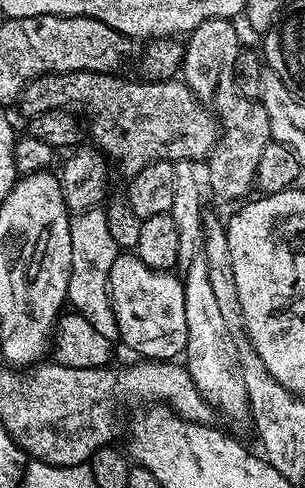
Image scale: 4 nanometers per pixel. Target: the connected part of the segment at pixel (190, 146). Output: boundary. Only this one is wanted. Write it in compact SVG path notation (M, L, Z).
M46 73L24 87L16 108L26 119L47 113L49 109L73 107L83 109L90 120L90 137L95 146L111 162L115 161L126 175L139 173L148 163L157 161L192 161L209 158L210 152L218 141L220 132L218 118L196 99L194 92L181 79L141 79L142 81L125 81L114 73Z

